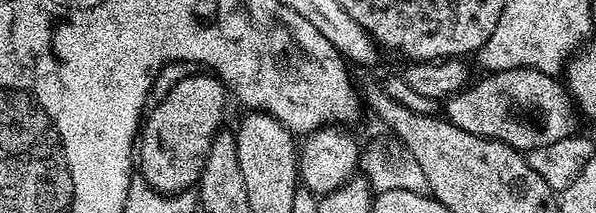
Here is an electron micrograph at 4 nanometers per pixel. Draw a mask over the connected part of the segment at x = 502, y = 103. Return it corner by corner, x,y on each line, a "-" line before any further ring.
520,67
494,71
484,77
486,79
479,80
477,84
474,82
444,100
444,118
459,129
484,139
506,143
522,153
578,134
577,105
558,76
548,75
539,69

